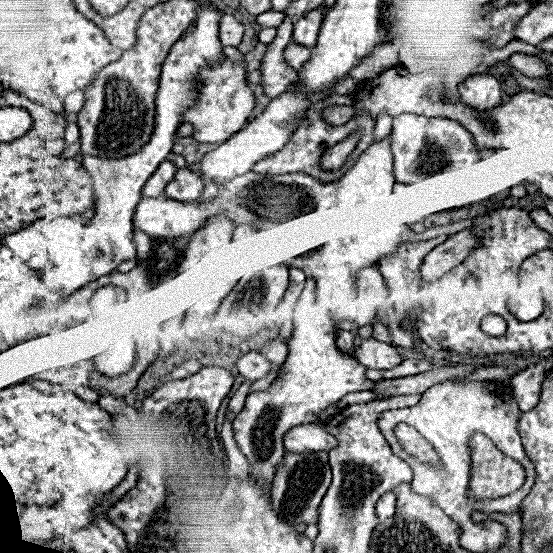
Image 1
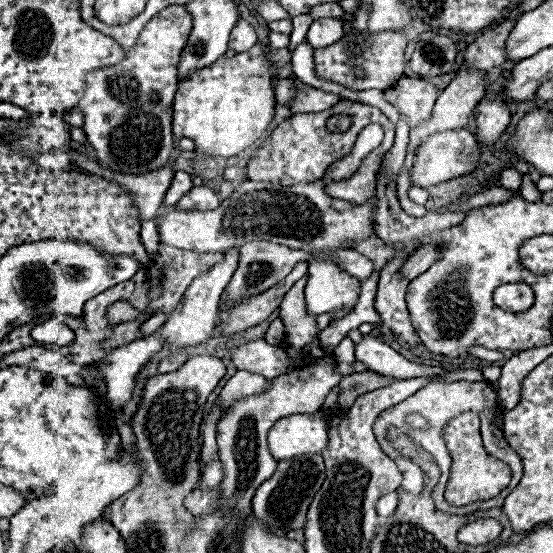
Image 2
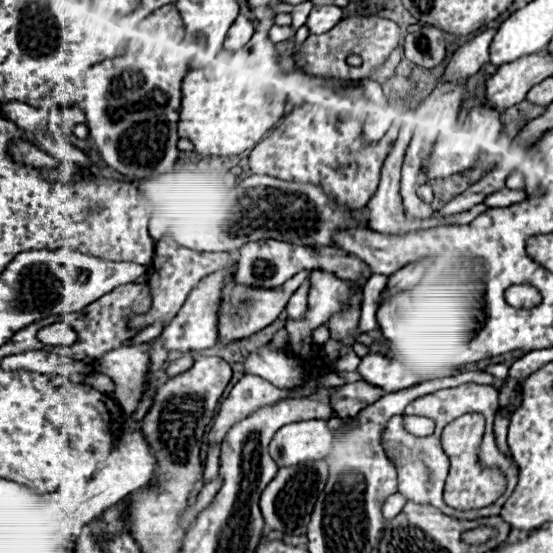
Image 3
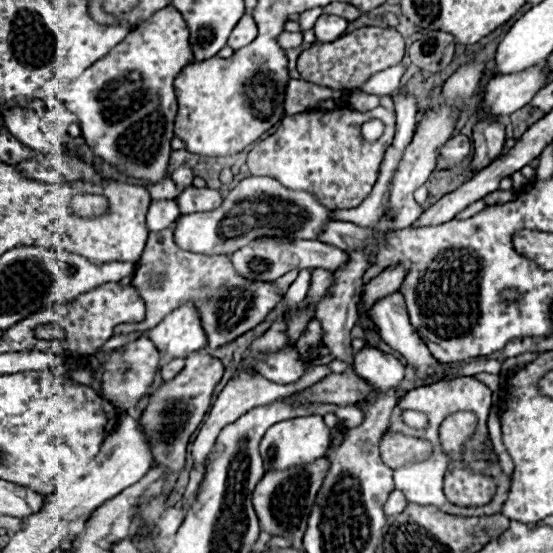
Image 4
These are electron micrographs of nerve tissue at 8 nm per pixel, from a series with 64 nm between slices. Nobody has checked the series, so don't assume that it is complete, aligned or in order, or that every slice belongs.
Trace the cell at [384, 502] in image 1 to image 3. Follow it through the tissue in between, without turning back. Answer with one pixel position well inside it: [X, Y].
[396, 505]

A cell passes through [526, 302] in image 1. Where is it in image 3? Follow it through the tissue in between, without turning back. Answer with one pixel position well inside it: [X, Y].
[518, 296]

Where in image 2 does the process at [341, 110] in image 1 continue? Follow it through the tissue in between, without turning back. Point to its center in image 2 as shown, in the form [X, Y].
[339, 123]

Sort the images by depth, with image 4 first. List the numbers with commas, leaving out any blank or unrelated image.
4, 3, 2, 1

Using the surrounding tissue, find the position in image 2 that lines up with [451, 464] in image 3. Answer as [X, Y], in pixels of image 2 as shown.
[449, 460]

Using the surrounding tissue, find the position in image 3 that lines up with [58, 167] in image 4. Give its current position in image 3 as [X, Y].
[65, 169]

